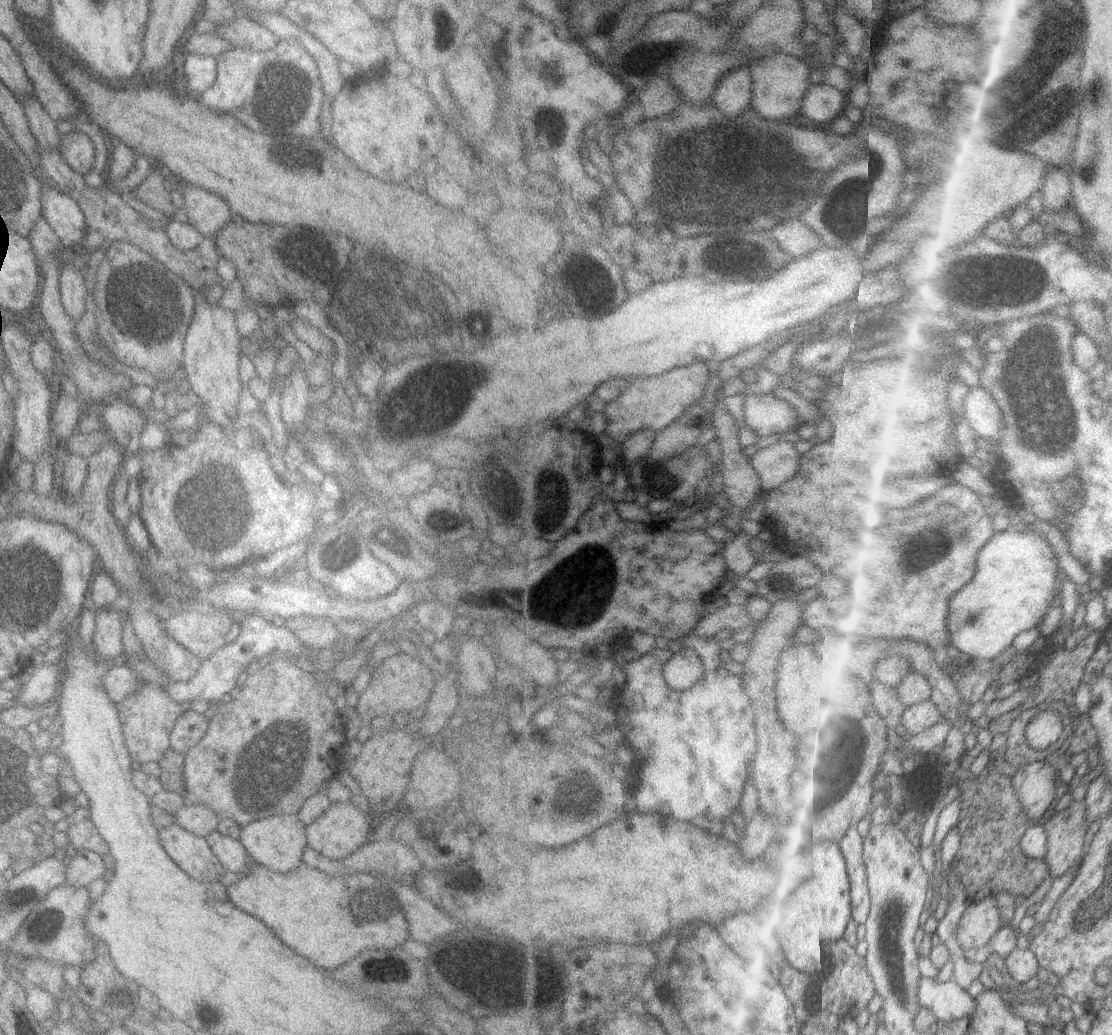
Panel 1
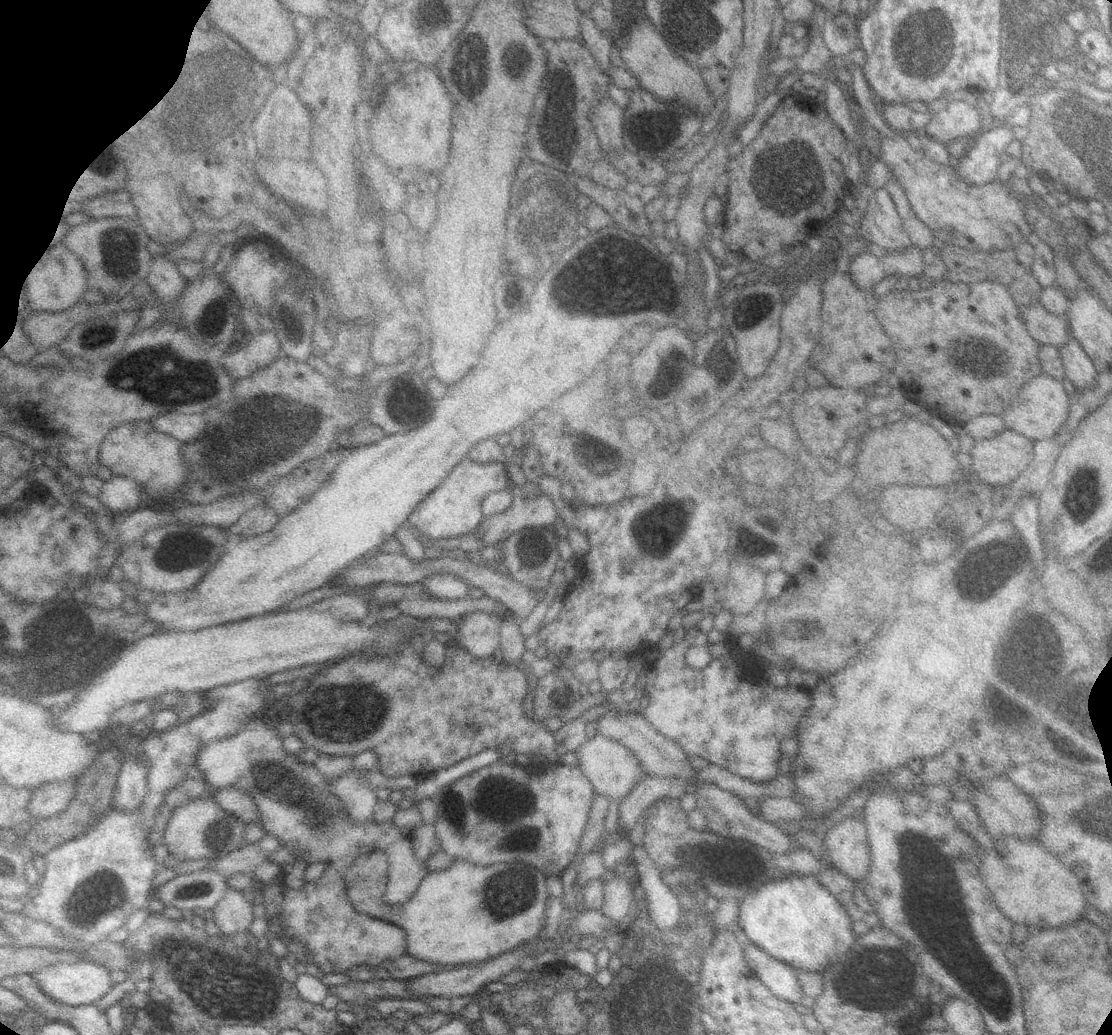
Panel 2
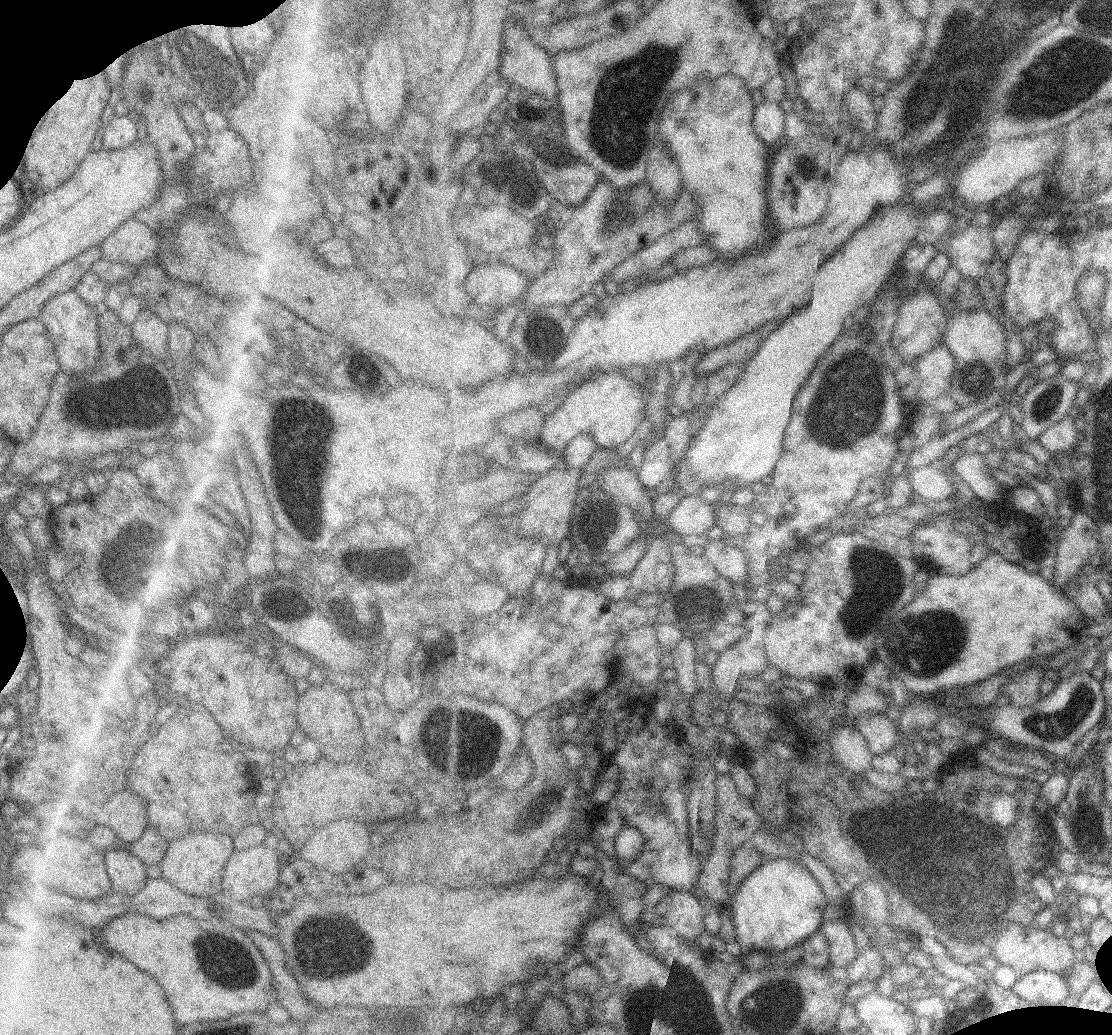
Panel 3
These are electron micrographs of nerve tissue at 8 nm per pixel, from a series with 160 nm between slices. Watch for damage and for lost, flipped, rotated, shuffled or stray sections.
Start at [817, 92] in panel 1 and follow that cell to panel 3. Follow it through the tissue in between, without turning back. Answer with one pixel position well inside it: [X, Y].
[770, 122]

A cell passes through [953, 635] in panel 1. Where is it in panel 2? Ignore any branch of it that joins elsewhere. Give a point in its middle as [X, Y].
[462, 916]

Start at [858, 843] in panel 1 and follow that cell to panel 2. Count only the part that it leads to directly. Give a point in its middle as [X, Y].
[779, 980]

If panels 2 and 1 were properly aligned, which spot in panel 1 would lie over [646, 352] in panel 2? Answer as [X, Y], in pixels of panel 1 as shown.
[443, 488]

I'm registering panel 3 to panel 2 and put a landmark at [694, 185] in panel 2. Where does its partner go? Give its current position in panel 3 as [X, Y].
[181, 475]

